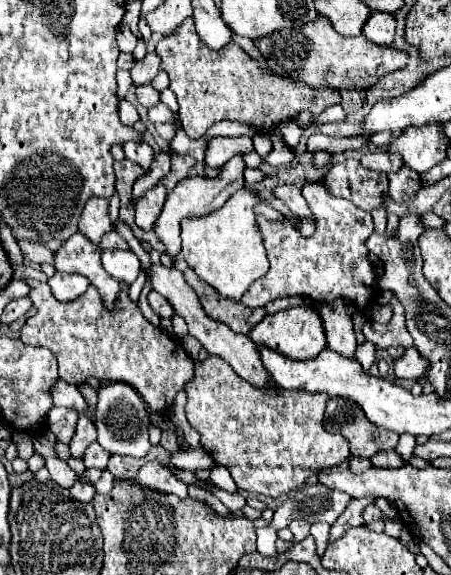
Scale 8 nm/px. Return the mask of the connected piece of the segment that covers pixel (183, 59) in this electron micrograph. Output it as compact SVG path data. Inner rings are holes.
M191 17L173 35L163 37L157 43L155 53L161 57L161 69L169 73L169 89L177 95L181 127L191 139L201 139L213 123L223 119L255 125L261 133L267 133L273 125L293 119L299 111L311 111L317 115L325 107L341 101L339 91L333 87L313 89L303 81L261 71L235 43L221 51L207 49L199 43Z

